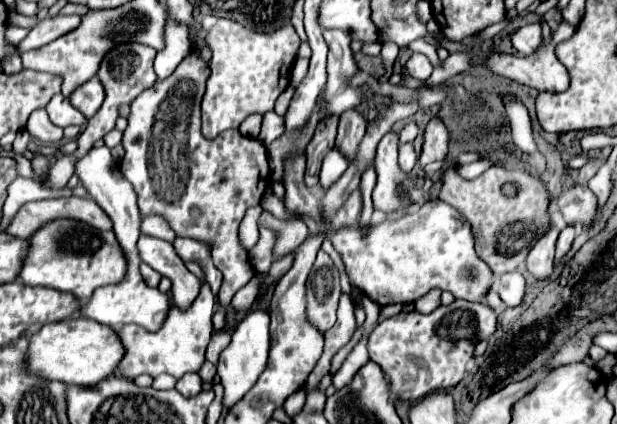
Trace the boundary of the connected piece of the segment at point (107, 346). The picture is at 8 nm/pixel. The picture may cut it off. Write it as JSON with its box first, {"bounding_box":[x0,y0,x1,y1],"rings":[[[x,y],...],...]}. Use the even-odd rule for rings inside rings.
{"bounding_box":[28,318,124,386],"rings":[[[88,318],[48,322],[28,338],[28,374],[42,376],[44,380],[58,380],[64,384],[96,386],[108,374],[112,374],[124,356],[124,346],[116,332],[108,326],[92,322]]]}

